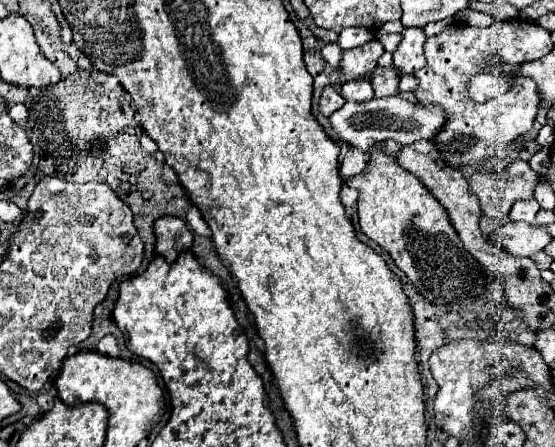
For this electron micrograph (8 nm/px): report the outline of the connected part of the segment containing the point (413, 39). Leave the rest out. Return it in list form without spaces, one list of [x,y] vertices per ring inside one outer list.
[[[405,28],[403,30],[403,40],[393,52],[393,66],[401,74],[415,74],[419,68],[425,66],[425,56],[423,56],[423,42],[425,42],[425,32],[421,28]]]

